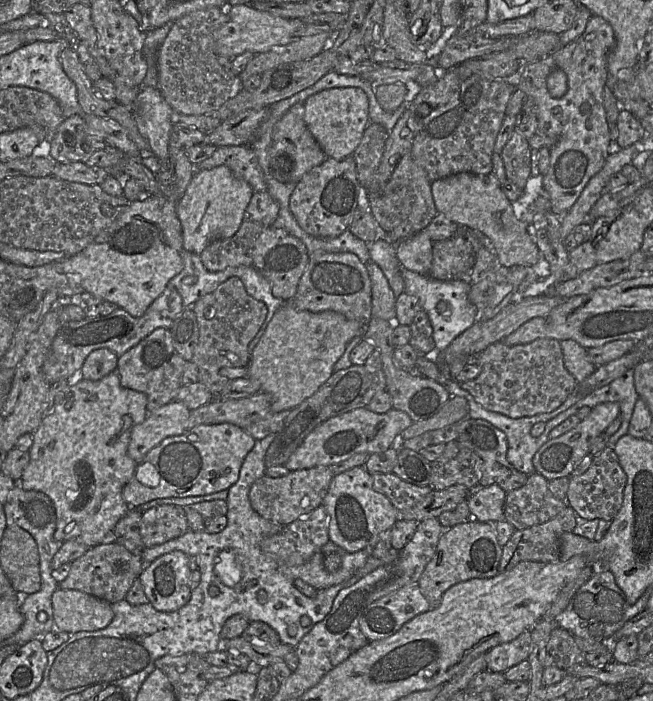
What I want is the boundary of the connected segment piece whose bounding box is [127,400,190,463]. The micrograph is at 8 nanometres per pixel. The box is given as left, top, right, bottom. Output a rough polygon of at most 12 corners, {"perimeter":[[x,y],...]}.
{"perimeter":[[178,400],[148,412],[131,432],[139,463],[165,438],[183,434],[188,407]]}

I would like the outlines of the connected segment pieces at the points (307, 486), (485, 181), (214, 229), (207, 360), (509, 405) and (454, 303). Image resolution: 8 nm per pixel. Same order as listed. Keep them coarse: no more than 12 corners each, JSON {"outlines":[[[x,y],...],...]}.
{"outlines":[[[329,466],[263,476],[249,490],[264,519],[287,525],[322,505]],[[493,174],[432,182],[438,213],[479,232],[505,267],[535,238]],[[225,165],[197,170],[177,203],[183,248],[234,236],[253,193]],[[237,277],[192,309],[199,339],[190,361],[213,396],[247,367],[265,321],[263,302]],[[497,341],[460,386],[511,418],[552,412],[578,385],[561,344]],[[401,267],[438,351],[478,320],[468,278],[440,281]]]}

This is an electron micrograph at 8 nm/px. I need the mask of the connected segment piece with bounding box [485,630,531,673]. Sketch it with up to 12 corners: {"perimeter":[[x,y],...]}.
{"perimeter":[[531,630],[486,655],[487,670],[504,673],[528,660]]}

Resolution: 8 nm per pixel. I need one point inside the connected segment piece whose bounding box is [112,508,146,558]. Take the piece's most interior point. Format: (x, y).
(126, 532)

